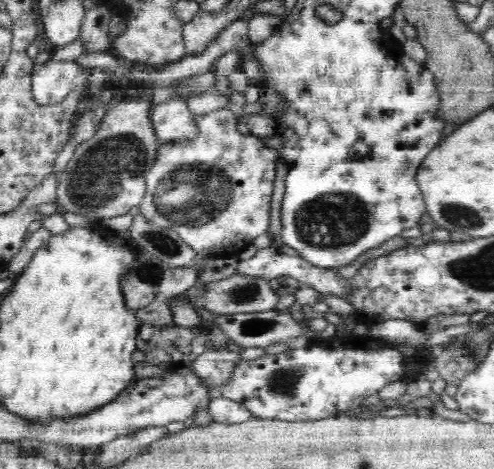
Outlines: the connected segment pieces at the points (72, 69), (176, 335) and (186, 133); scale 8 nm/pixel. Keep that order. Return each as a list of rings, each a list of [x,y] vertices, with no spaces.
[[[50,58],[45,63],[35,63],[31,76],[31,91],[36,104],[52,106],[68,98],[72,92],[87,90],[90,71],[75,60],[56,62]]]
[[[174,320],[169,325],[161,327],[140,322],[135,343],[136,348],[145,354],[146,361],[158,368],[172,371],[189,367],[189,364],[205,351],[220,350],[221,347],[232,346],[230,337],[218,326],[206,322],[202,326],[184,328],[178,326]]]
[[[180,98],[155,104],[149,111],[152,126],[161,144],[184,142],[197,135],[196,121],[188,109],[187,101]]]

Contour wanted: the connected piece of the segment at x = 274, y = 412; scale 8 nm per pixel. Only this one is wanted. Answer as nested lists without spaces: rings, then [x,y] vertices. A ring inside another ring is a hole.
[[[354,343],[341,347],[308,345],[275,355],[265,353],[258,359],[244,359],[236,365],[231,381],[220,387],[218,394],[246,406],[256,418],[286,422],[318,421],[338,415],[339,412],[358,411],[366,398],[378,396],[380,389],[391,384],[392,380],[403,380],[398,368],[406,366],[404,357],[393,345],[367,349]]]

